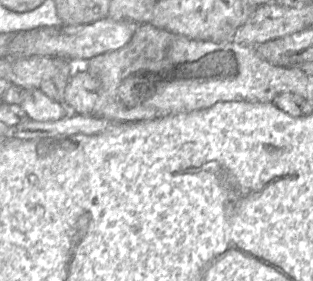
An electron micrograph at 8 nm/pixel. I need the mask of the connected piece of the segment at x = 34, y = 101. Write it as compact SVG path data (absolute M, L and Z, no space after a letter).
M26 89L20 106L30 119L42 122L59 120L70 112L64 104L50 99L40 89Z

